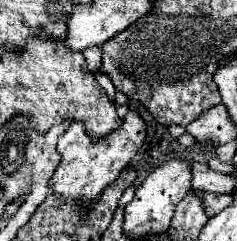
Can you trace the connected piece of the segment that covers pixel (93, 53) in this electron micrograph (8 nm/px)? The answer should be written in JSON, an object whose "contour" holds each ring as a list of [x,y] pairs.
{"contour":[[[88,48],[82,54],[84,54],[86,62],[88,62],[90,72],[98,72],[98,68],[100,68],[100,48]]]}

